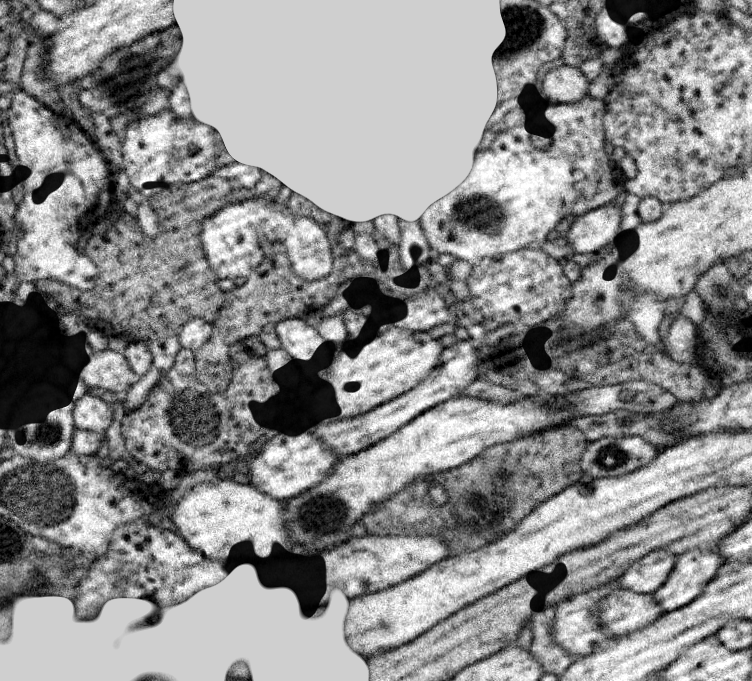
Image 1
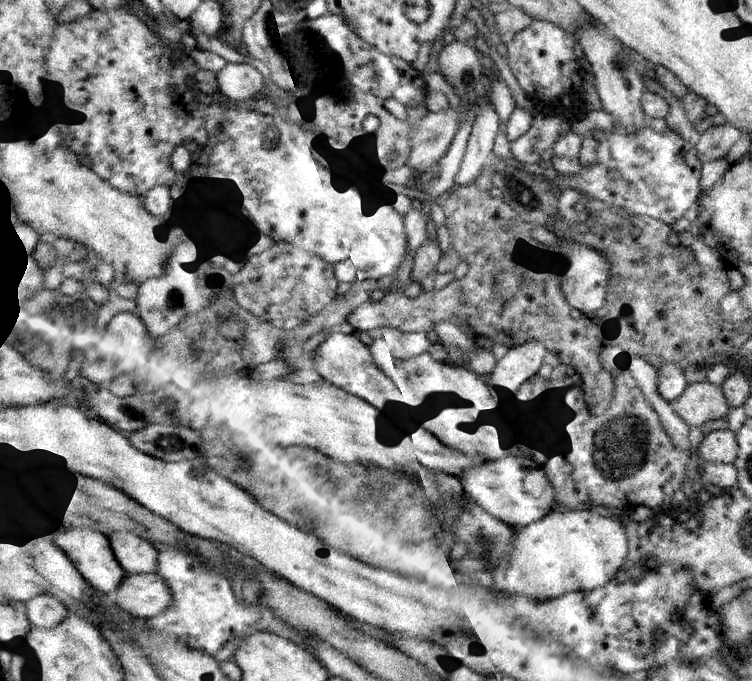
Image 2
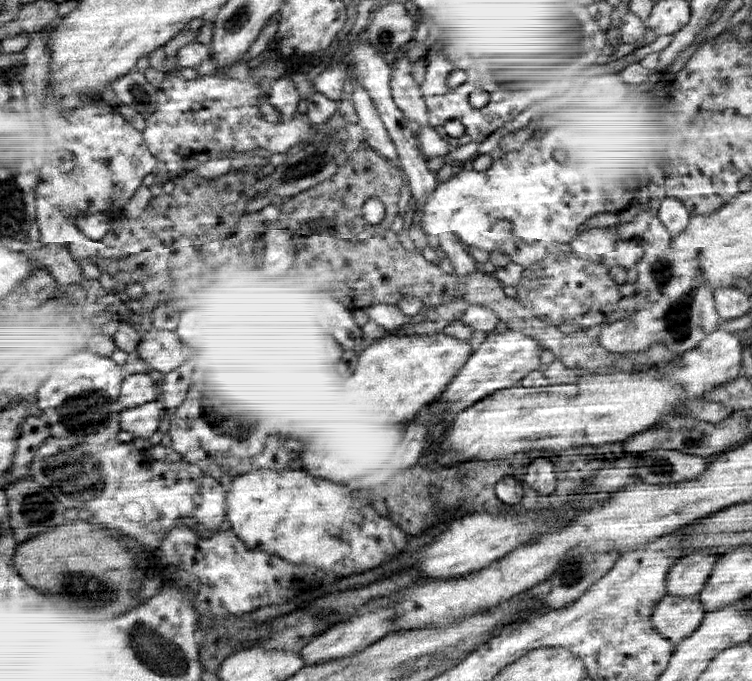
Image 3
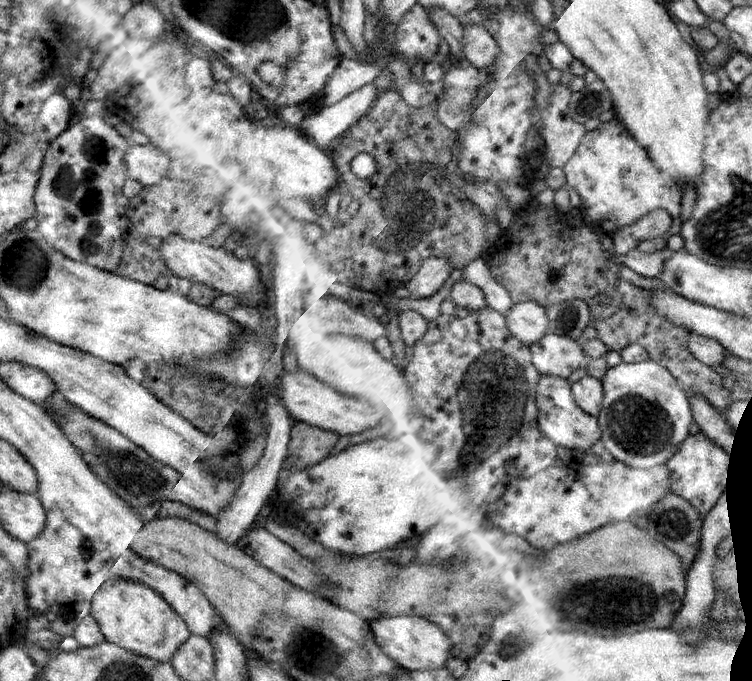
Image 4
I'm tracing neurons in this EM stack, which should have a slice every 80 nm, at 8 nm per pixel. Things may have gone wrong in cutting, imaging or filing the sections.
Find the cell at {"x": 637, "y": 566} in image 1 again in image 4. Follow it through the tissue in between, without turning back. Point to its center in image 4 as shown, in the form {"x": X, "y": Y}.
{"x": 10, "y": 469}

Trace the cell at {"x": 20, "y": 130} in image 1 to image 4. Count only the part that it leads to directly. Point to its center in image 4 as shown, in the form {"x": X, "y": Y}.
{"x": 618, "y": 182}

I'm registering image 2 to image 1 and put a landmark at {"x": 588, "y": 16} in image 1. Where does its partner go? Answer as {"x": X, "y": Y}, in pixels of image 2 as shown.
{"x": 223, "y": 10}

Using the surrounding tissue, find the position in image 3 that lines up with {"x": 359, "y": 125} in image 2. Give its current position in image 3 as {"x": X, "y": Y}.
{"x": 491, "y": 100}

